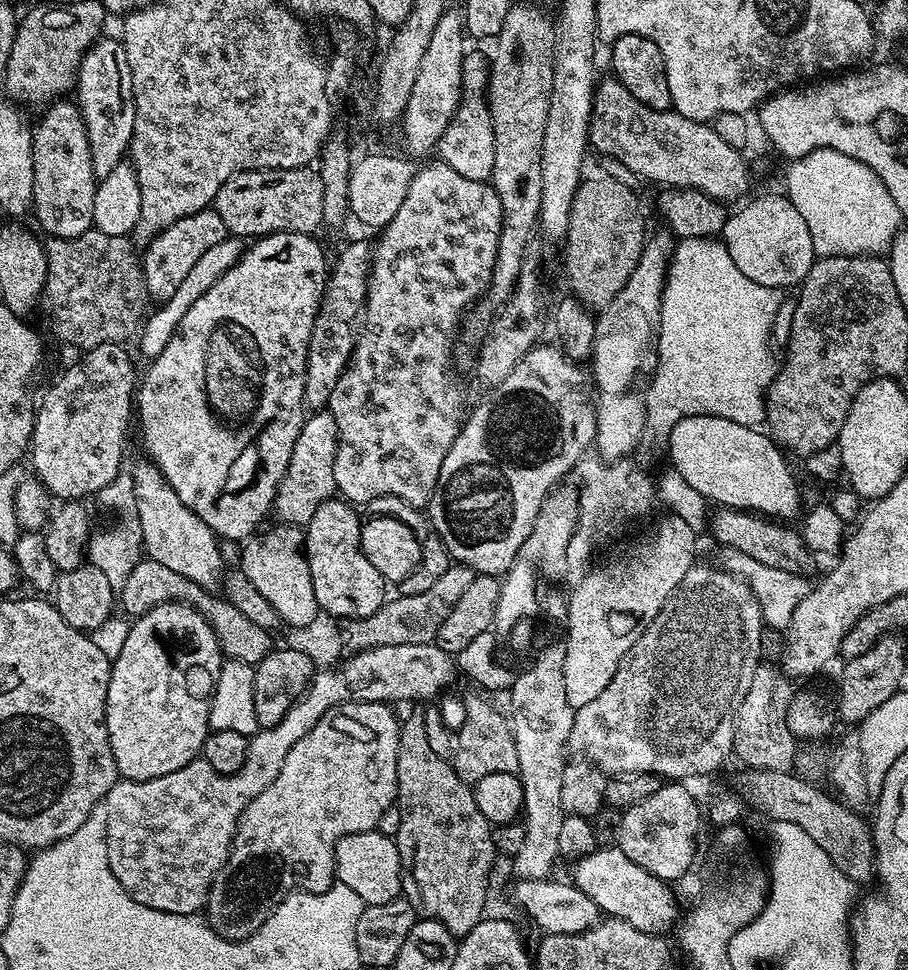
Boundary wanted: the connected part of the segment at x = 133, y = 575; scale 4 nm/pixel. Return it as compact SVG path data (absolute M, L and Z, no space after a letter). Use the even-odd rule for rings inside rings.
M147 558L140 559L138 566L130 570L130 578L126 578L126 582L118 590L120 604L129 612L129 617L146 614L159 604L189 604L202 614L202 618L206 618L206 622L210 622L220 643L220 651L227 659L254 666L259 660L266 658L266 654L274 647L273 633L255 622L250 622L250 618L246 618L246 614L242 614L242 610L238 610L238 606L231 604L223 595L212 595L216 594L190 582L190 578L182 578L182 574Z

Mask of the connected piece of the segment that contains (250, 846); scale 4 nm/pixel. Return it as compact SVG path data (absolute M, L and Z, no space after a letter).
M387 703L339 704L322 714L315 726L290 746L278 778L240 815L232 848L208 891L206 919L219 936L228 940L253 936L290 893L325 892L334 883L336 843L347 835L375 829L382 814L396 803L394 769L400 726L395 711Z

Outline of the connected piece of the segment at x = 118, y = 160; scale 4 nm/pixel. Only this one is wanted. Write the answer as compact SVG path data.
M101 38L88 49L77 76L74 100L80 105L80 112L86 122L94 174L97 178L104 177L116 166L125 163L134 135L136 107L130 62L126 59L126 50L119 39Z

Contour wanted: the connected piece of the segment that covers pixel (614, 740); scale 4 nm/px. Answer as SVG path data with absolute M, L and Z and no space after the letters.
M696 562L688 574L682 579L678 587L673 590L672 596L661 608L661 612L650 622L645 632L634 642L634 646L626 651L609 685L594 701L576 709L574 726L568 739L568 748L577 757L593 761L609 777L622 774L638 774L649 772L658 774L668 782L688 782L691 776L708 776L716 772L724 764L727 756L733 755L734 718L742 698L746 698L746 690L750 690L750 682L756 671L760 669L762 657L759 646L759 635L766 627L764 619L760 617L760 607L754 594L748 588L748 583L735 576L733 572L724 571L723 567Z

